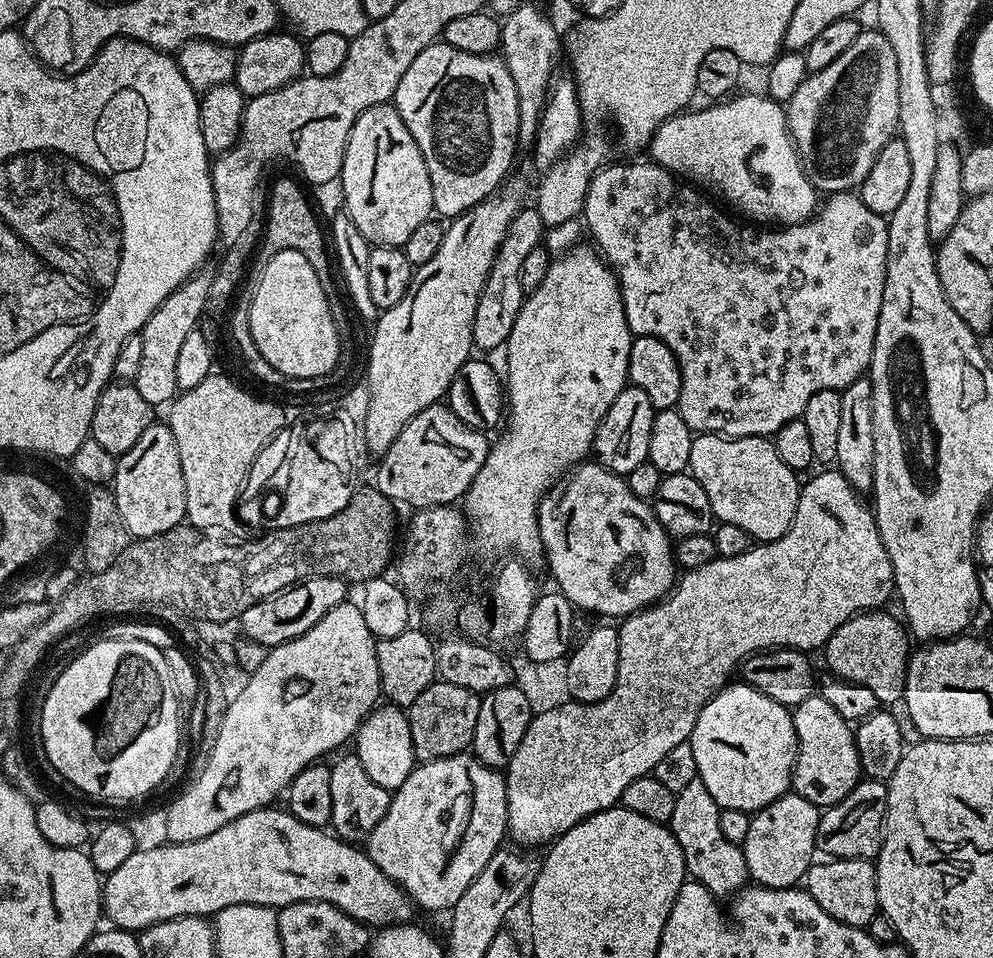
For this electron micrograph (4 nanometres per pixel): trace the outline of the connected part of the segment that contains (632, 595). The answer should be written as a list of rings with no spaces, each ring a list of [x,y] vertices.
[[[585,462],[577,464],[572,469],[570,475],[563,481],[562,488],[564,493],[560,496],[560,501],[555,504],[552,498],[545,498],[540,501],[540,511],[538,513],[538,523],[540,525],[540,546],[542,549],[543,559],[548,559],[548,564],[552,567],[552,576],[556,579],[555,587],[565,598],[573,604],[577,609],[585,608],[588,612],[597,612],[600,616],[620,616],[619,618],[627,618],[642,612],[645,608],[649,608],[652,604],[658,604],[669,592],[672,591],[678,580],[678,565],[674,555],[674,544],[654,514],[651,503],[642,498],[638,498],[638,494],[630,491],[627,479],[619,472],[611,472],[609,468],[605,468],[599,462]]]

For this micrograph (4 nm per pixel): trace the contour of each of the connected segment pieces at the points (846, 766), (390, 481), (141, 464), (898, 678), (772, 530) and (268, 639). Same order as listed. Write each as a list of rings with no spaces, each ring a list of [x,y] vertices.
[[[818,694],[806,698],[806,702],[791,709],[791,713],[796,731],[796,761],[792,771],[791,791],[795,795],[806,798],[806,802],[816,805],[821,810],[830,808],[832,805],[842,802],[842,798],[846,798],[846,794],[853,792],[862,779],[853,725],[845,716],[838,714],[838,710],[834,710],[834,706],[830,706],[830,702],[826,702],[826,698],[822,698]]]
[[[443,403],[431,404],[422,410],[394,438],[394,446],[379,457],[380,469],[374,486],[397,505],[409,504],[409,509],[433,508],[443,504],[455,505],[467,492],[470,482],[482,470],[490,447],[489,437],[477,428],[466,426]]]
[[[153,422],[142,433],[142,438],[138,438],[138,442],[117,459],[116,476],[110,489],[116,496],[118,514],[129,537],[157,536],[185,523],[186,482],[182,478],[178,446],[167,423]]]
[[[888,610],[859,612],[850,617],[834,634],[830,634],[828,643],[822,649],[822,655],[828,659],[831,675],[848,681],[849,684],[866,686],[878,698],[881,705],[892,706],[904,695],[904,683],[908,673],[909,633],[899,619],[888,613]]]
[[[701,432],[693,435],[690,446],[690,462],[688,472],[706,490],[706,498],[710,498],[713,517],[719,523],[738,526],[752,536],[753,541],[767,542],[782,538],[786,530],[790,530],[796,507],[800,501],[802,487],[797,473],[792,471],[782,458],[778,458],[775,443],[766,436],[718,436],[714,432]]]
[[[310,576],[275,596],[268,596],[259,600],[254,606],[247,608],[238,618],[238,625],[245,632],[247,639],[254,644],[260,644],[265,650],[277,648],[287,640],[298,638],[319,622],[326,618],[334,606],[345,603],[349,599],[349,585],[339,576]]]

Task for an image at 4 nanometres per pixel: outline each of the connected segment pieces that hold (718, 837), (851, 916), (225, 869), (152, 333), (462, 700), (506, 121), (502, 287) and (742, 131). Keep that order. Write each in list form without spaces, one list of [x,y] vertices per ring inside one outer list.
[[[694,779],[676,793],[670,827],[678,846],[682,846],[685,873],[718,898],[725,898],[741,891],[750,877],[743,847],[730,842],[730,838],[722,834],[722,826],[718,826],[720,809],[714,798],[710,798],[710,790],[706,790],[700,779]]]
[[[828,858],[823,862],[825,864],[813,862],[808,867],[808,872],[802,881],[804,891],[810,894],[810,898],[814,898],[814,902],[818,902],[818,906],[822,906],[822,910],[826,910],[826,914],[830,914],[830,918],[838,918],[838,922],[842,922],[846,926],[867,929],[868,923],[880,912],[875,863],[871,859],[837,860],[835,858]]]
[[[265,806],[263,808],[256,808],[253,812],[242,814],[242,818],[234,818],[230,822],[226,822],[226,826],[214,830],[214,834],[210,834],[206,838],[198,838],[194,842],[182,842],[181,844],[163,842],[164,844],[156,844],[153,848],[137,847],[136,852],[130,854],[130,858],[126,858],[126,862],[122,862],[122,866],[118,866],[118,870],[107,873],[103,877],[103,915],[107,919],[109,916],[116,923],[113,925],[120,930],[143,930],[155,924],[173,920],[179,916],[212,918],[215,917],[216,913],[226,910],[226,906],[238,906],[239,904],[257,904],[258,906],[266,906],[273,910],[279,910],[291,904],[329,904],[330,906],[334,906],[339,912],[344,913],[344,915],[354,918],[360,924],[371,926],[376,930],[386,928],[390,924],[406,924],[413,919],[412,912],[414,913],[414,905],[411,898],[394,881],[386,878],[386,874],[382,874],[382,870],[378,870],[378,866],[374,866],[374,862],[363,847],[357,846],[355,843],[347,840],[342,840],[331,831],[310,826],[306,822],[294,818],[292,812],[285,810],[283,807],[280,807],[281,809],[276,807]]]
[[[201,270],[193,275],[178,290],[150,314],[150,318],[140,329],[142,338],[142,359],[138,362],[138,374],[135,378],[135,386],[138,394],[146,398],[153,406],[171,405],[178,395],[178,354],[182,351],[182,341],[191,332],[197,331],[200,315],[206,312],[212,295],[212,275],[208,270]]]
[[[433,682],[429,688],[422,690],[422,694],[418,694],[414,703],[406,708],[410,722],[410,738],[414,738],[417,761],[461,755],[474,738],[479,705],[480,696],[470,690],[462,690],[462,686]]]
[[[443,42],[434,43],[426,50],[422,50],[422,54],[418,54],[418,58],[414,58],[414,62],[410,62],[410,70],[406,70],[406,74],[402,74],[402,82],[398,82],[398,90],[394,97],[394,107],[402,118],[402,122],[406,122],[406,130],[410,130],[414,142],[418,142],[418,150],[422,150],[426,170],[430,174],[432,206],[437,217],[455,218],[460,216],[462,213],[470,211],[475,204],[481,204],[483,200],[487,200],[505,183],[505,181],[503,182],[504,175],[511,170],[512,159],[516,156],[516,148],[518,149],[518,90],[514,90],[514,78],[510,78],[510,70],[506,70],[504,61],[499,55],[479,56],[463,52]]]
[[[534,206],[521,207],[519,214],[510,222],[506,238],[502,238],[494,264],[488,271],[486,286],[482,286],[478,310],[474,310],[472,343],[479,351],[481,348],[484,352],[492,352],[495,348],[503,349],[507,345],[510,330],[514,330],[514,318],[518,318],[518,310],[524,304],[526,295],[522,290],[522,282],[518,282],[522,261],[525,260],[526,254],[530,254],[530,250],[541,247],[545,233],[546,225]]]
[[[766,94],[740,95],[664,120],[652,135],[651,163],[701,189],[709,188],[704,190],[713,197],[721,196],[725,205],[733,204],[738,211],[765,220],[765,225],[787,226],[809,220],[817,211],[818,193],[804,173],[796,143],[788,133],[785,105]]]

